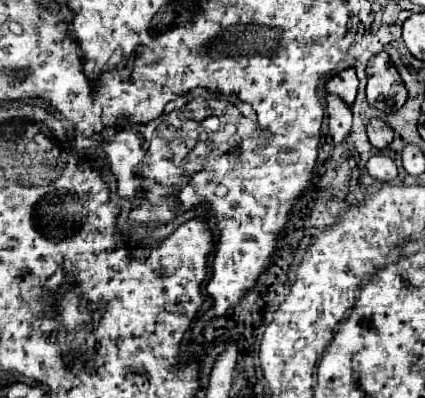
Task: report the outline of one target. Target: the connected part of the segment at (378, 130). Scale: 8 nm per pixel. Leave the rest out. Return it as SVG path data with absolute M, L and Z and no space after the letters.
M370 119L370 123L368 123L368 139L370 139L370 143L374 147L386 149L392 143L392 139L394 139L394 131L392 131L392 127L386 121Z

